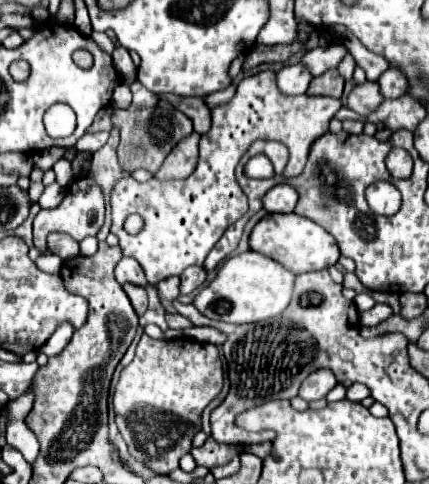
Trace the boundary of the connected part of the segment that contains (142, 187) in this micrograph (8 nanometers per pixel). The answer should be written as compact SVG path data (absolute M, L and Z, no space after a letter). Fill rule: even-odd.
M274 71L244 77L238 83L236 95L228 103L212 109L212 129L200 139L200 161L188 179L166 183L150 179L146 183L138 183L132 177L122 177L116 181L110 193L110 231L120 239L122 253L134 257L142 265L150 283L180 275L190 265L202 265L226 227L246 213L246 195L240 191L234 173L248 147L256 139L286 145L290 161L284 169L284 177L298 177L308 163L312 143L328 131L328 123L340 105L340 99L330 97L284 97L276 87ZM132 213L138 213L144 219L144 227L138 235L130 235L124 229L124 221Z

